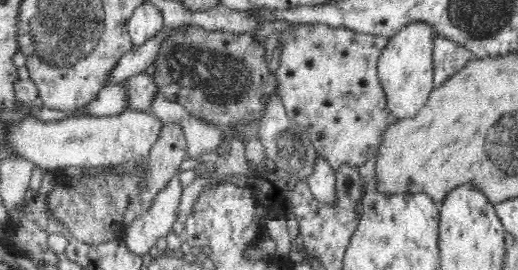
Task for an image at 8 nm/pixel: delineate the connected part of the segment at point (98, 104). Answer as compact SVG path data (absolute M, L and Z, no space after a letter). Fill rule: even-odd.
M129 79L125 81L108 85L99 91L98 97L89 103L87 107L87 115L115 116L130 110L127 105L127 84Z

